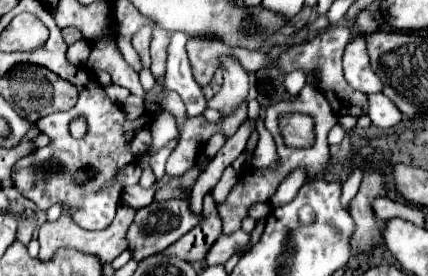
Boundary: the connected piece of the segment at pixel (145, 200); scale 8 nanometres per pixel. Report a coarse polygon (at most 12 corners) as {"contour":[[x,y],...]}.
{"contour":[[156,185],[124,188],[122,199],[135,210],[154,201]]}

